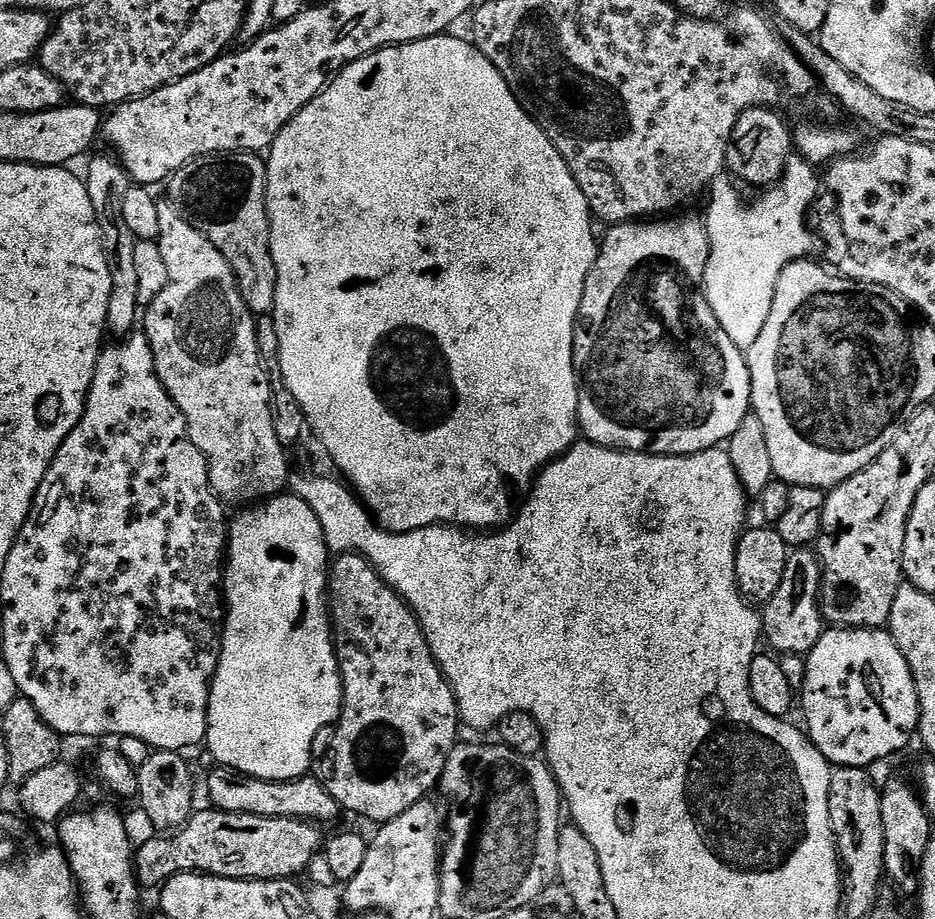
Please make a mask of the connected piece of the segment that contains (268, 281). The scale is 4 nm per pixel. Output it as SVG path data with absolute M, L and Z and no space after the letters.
M234 152L225 160L228 161L223 164L220 158L201 158L179 168L170 181L172 200L184 211L183 219L196 227L207 240L214 242L216 249L224 255L236 275L246 306L253 317L259 318L271 313L278 286L278 270L272 257L268 221L268 165L263 155L254 152Z

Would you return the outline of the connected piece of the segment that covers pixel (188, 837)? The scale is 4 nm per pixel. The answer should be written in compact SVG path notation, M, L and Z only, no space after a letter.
M193 811L188 823L175 834L153 835L153 840L135 849L136 878L141 889L159 890L179 872L202 872L231 880L292 880L311 866L322 848L321 829L306 820L200 811Z

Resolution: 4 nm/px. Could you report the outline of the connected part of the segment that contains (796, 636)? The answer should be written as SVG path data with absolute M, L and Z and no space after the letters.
M789 551L786 570L782 576L782 586L774 594L774 598L763 605L761 620L763 622L763 635L765 641L774 648L773 651L783 655L806 656L818 642L824 631L824 619L820 613L820 585L822 583L822 569L820 558L815 551L796 552Z

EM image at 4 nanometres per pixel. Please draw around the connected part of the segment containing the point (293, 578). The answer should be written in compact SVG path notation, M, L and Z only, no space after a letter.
M281 494L273 496L271 500L257 503L255 506L248 506L243 509L244 512L235 521L231 521L228 530L228 543L226 545L226 563L224 566L224 603L226 605L226 615L224 617L224 639L220 641L220 661L216 667L216 676L212 679L212 693L208 699L208 738L206 748L212 751L212 756L216 759L217 765L223 766L233 773L243 774L245 777L253 780L298 780L309 775L308 767L312 764L312 747L316 744L316 739L320 736L323 728L331 729L333 725L339 721L340 711L344 708L344 679L340 676L340 667L336 661L336 646L334 643L334 628L330 623L330 604L326 599L328 592L328 574L330 571L330 553L328 551L328 543L322 534L322 526L318 526L318 518L314 518L314 510L310 510L310 506L306 506L306 502L302 502L302 498L298 498L295 494Z

